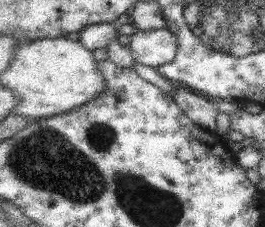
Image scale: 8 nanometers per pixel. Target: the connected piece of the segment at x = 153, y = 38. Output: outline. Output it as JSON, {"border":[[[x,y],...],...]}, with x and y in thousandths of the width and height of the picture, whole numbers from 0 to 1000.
{"border":[[[630,123],[540,137],[494,163],[487,211],[513,273],[592,308],[653,273],[675,225],[668,154]]]}

